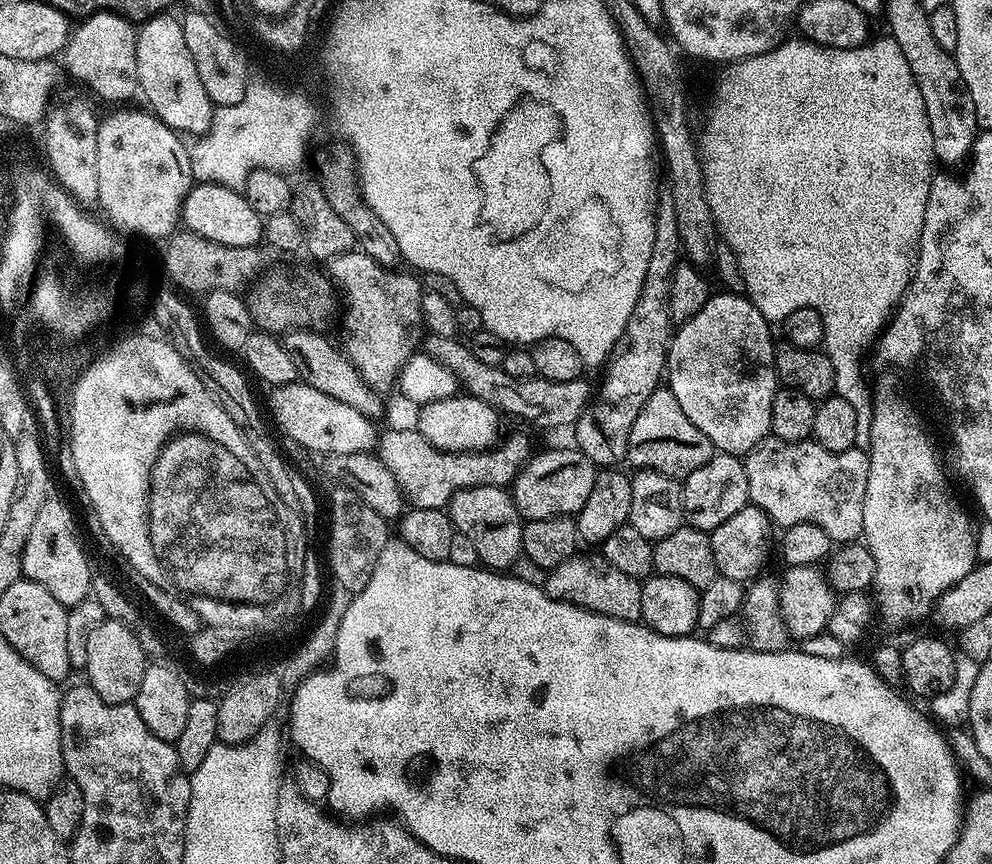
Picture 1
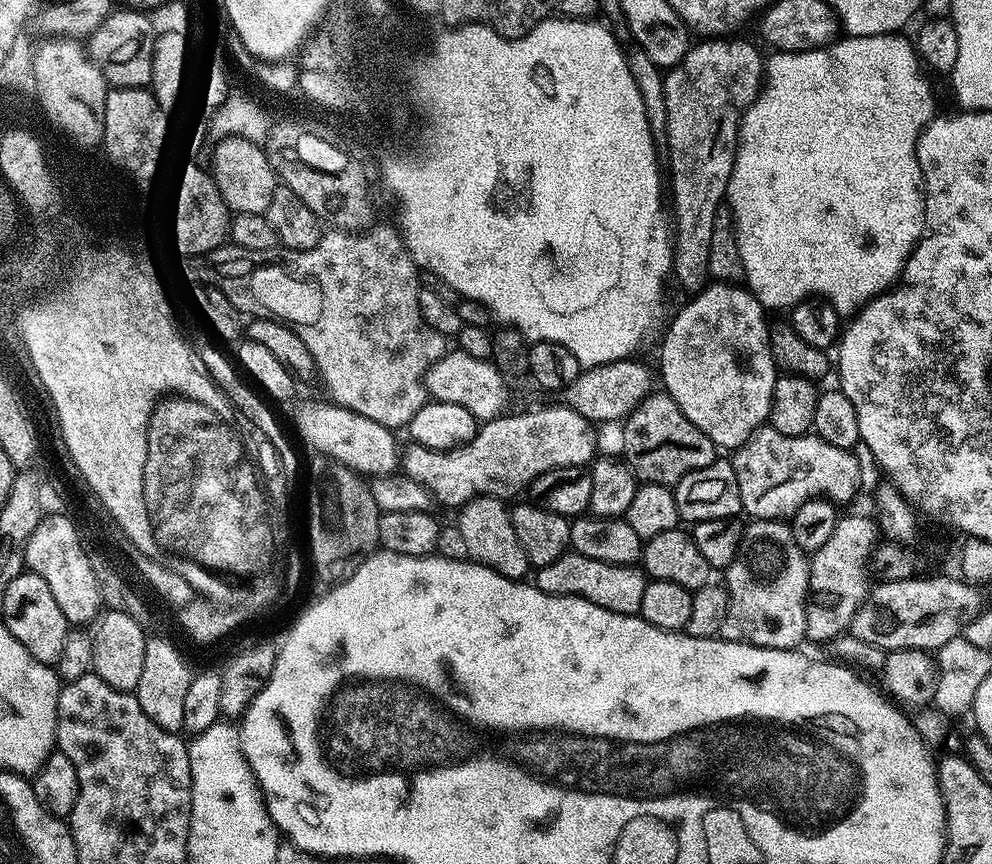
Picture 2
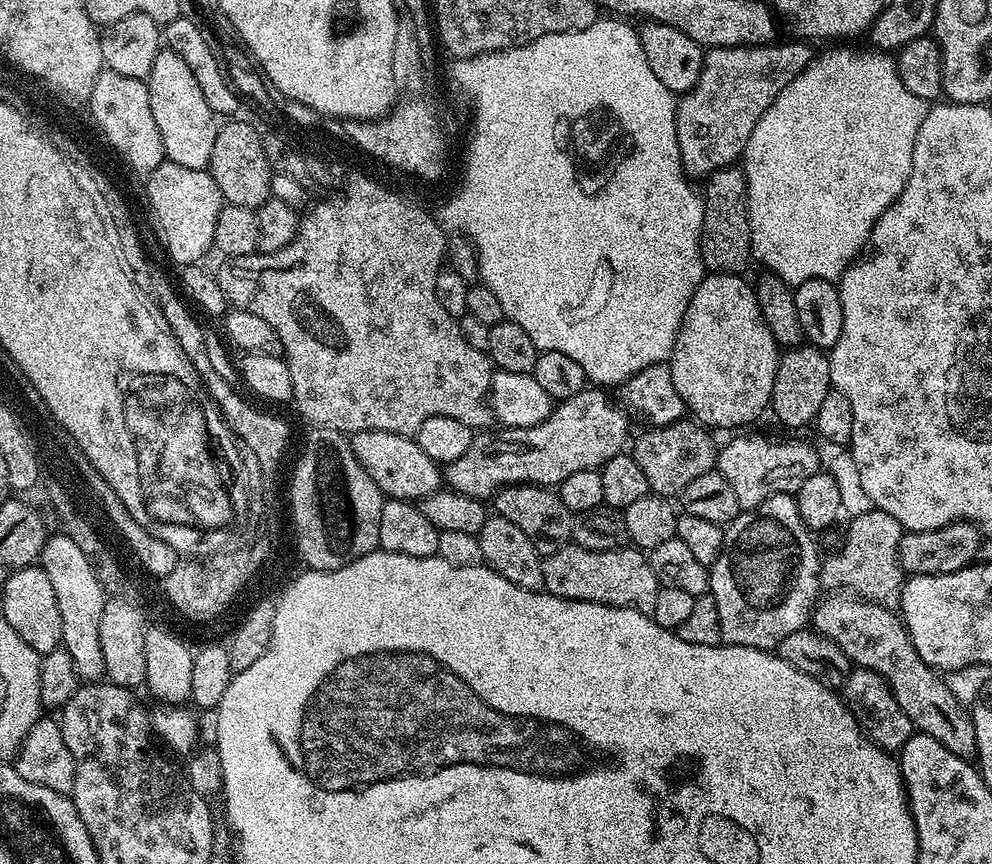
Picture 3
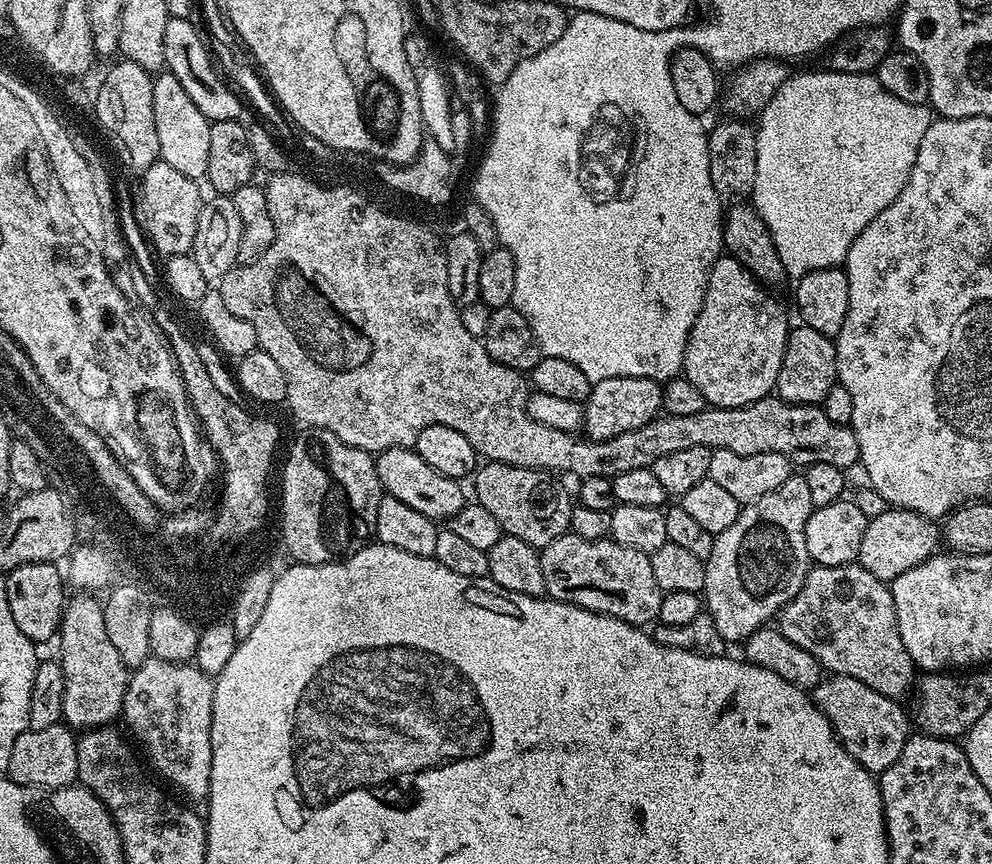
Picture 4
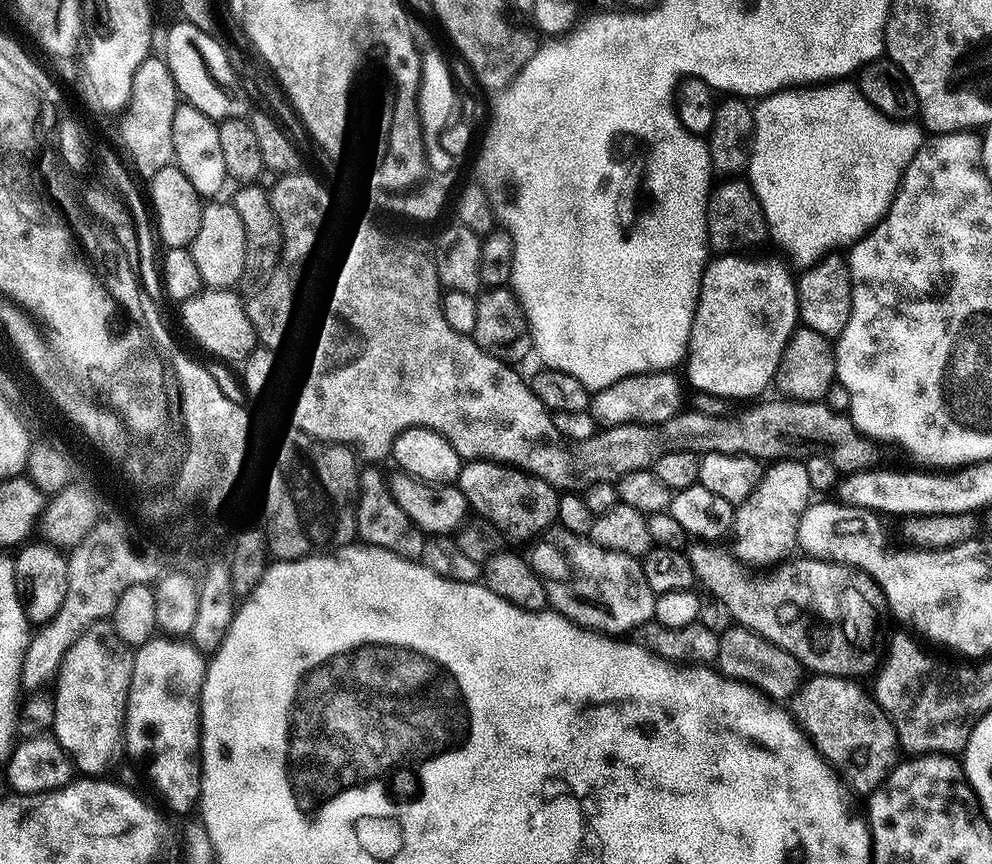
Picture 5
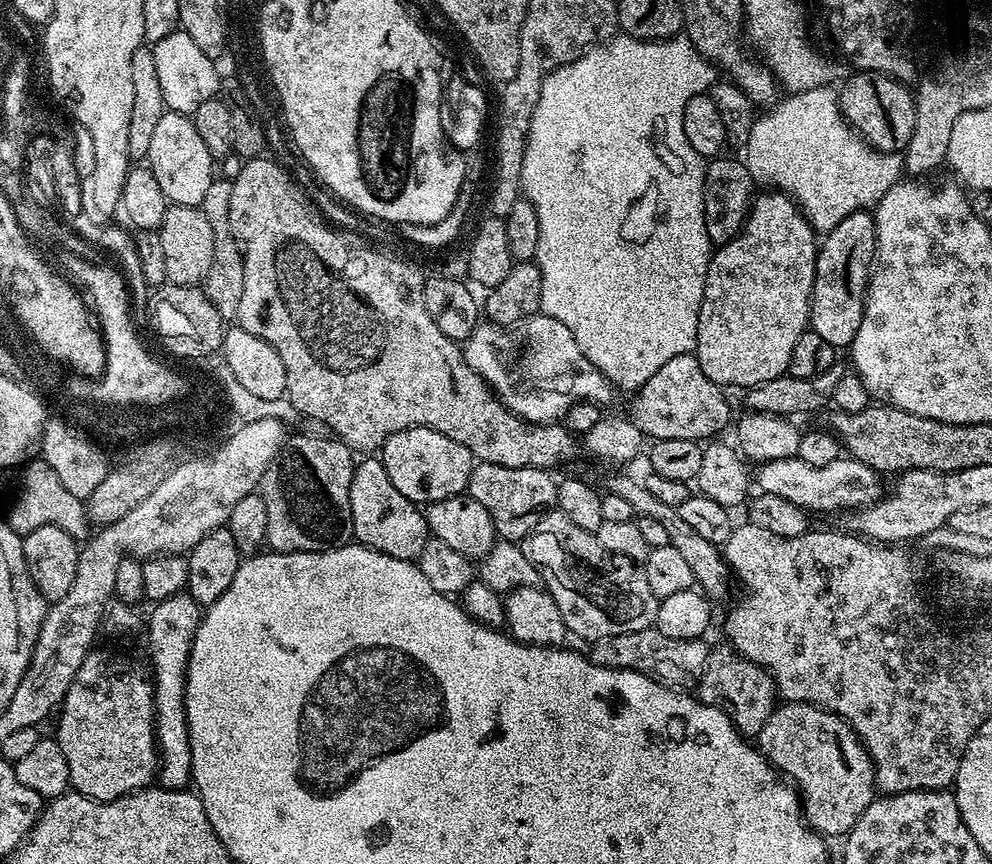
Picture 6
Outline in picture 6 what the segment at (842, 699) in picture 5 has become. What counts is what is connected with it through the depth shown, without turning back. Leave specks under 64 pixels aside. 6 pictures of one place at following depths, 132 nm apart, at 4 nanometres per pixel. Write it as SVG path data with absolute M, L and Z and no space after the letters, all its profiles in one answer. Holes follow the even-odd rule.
M803 702L781 703L772 709L770 718L764 723L764 728L758 737L758 747L771 760L773 768L783 773L785 777L793 776L800 783L802 808L809 821L826 815L828 808L836 808L838 815L845 815L845 829L850 830L874 798L876 767L872 765L871 756L868 755L868 751L860 743L850 725L827 708L819 708L816 704Z

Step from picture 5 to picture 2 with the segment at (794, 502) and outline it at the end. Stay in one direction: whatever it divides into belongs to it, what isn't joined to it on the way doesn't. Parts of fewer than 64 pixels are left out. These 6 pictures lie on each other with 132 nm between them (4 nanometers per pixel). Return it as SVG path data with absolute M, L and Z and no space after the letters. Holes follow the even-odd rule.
M749 519L743 525L740 534L740 545L736 548L736 556L723 569L723 587L728 590L726 606L726 622L722 622L720 636L734 644L753 644L759 648L795 649L799 640L805 639L806 610L810 603L808 586L809 553L794 542L791 523L779 520Z

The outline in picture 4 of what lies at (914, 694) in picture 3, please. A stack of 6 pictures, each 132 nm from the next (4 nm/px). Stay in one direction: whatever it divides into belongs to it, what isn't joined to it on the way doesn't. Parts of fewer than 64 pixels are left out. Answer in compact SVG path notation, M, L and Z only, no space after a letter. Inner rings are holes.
M858 562L829 568L809 567L804 585L781 610L778 627L794 646L814 654L821 669L837 676L858 678L878 690L878 694L900 700L915 685L916 667L898 633L891 587L874 578Z

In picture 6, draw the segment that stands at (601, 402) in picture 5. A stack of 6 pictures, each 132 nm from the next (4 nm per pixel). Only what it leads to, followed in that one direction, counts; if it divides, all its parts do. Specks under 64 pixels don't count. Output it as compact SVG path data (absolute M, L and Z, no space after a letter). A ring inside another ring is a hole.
M695 355L670 358L656 374L640 388L632 400L631 424L653 441L682 438L703 441L712 431L720 432L728 424L728 402L721 385L706 378Z

